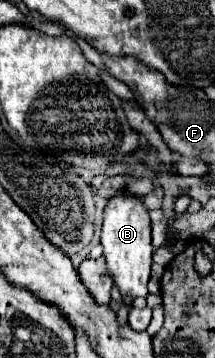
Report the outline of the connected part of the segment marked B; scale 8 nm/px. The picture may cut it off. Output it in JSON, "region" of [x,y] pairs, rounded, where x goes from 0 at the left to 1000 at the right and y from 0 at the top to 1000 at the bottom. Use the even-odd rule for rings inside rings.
{"region":[[[540,536],[484,592],[484,626],[465,676],[484,693],[484,721],[502,760],[521,765],[530,799],[558,810],[567,827],[605,827],[614,838],[688,827],[688,782],[698,782],[698,743],[707,743],[707,682],[698,682],[698,609],[670,570],[586,536]]]}

